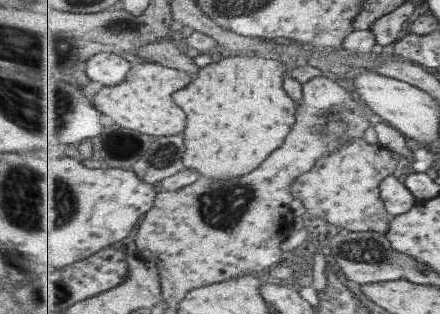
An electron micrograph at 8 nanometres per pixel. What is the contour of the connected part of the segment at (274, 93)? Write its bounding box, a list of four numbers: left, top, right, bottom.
[175,56,298,179]

